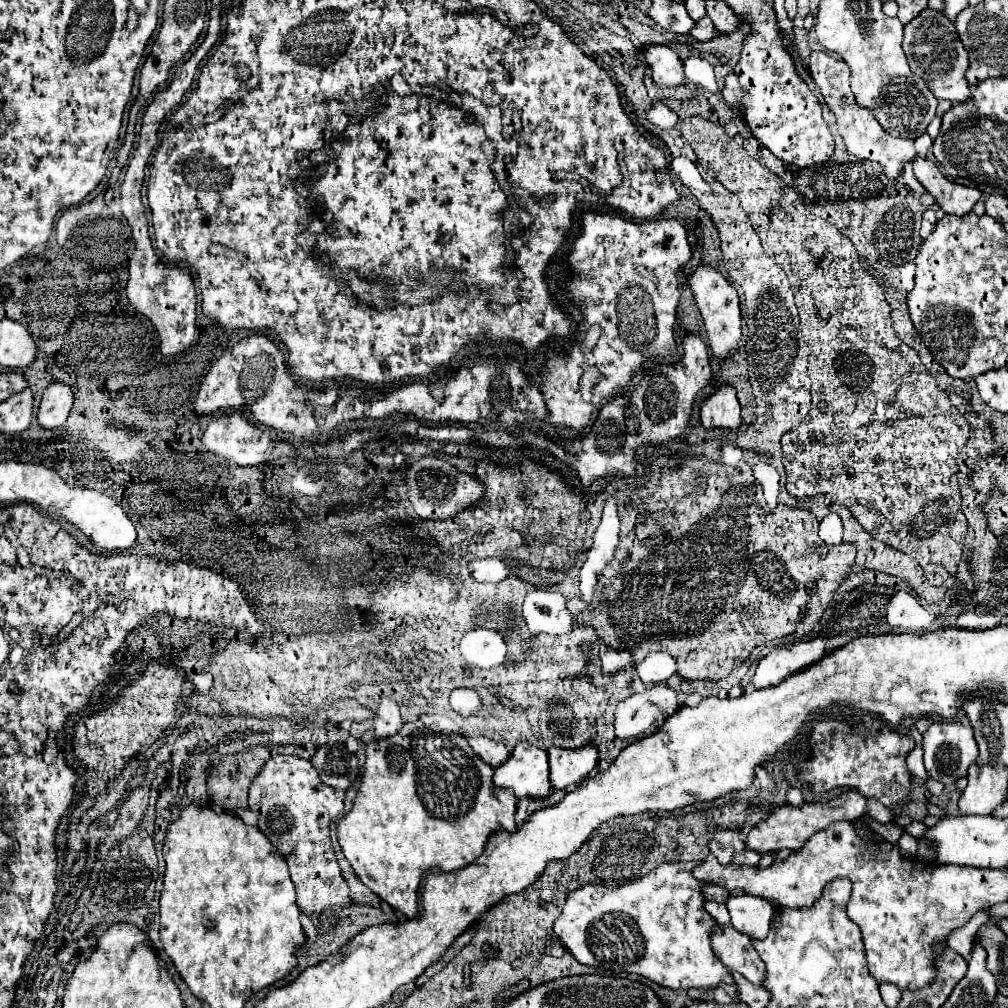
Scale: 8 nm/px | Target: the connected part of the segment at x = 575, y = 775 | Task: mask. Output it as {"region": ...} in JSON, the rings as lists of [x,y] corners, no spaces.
{"region":[[[587,743],[577,749],[551,747],[549,765],[551,765],[553,789],[565,789],[569,785],[577,785],[579,781],[583,781],[583,777],[591,775],[597,763],[599,763],[599,751],[595,743]]]}

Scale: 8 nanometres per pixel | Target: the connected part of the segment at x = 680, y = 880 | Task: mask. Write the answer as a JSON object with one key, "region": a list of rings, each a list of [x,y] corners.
{"region":[[[699,861],[695,863],[663,863],[658,865],[649,874],[635,879],[635,881],[629,881],[625,885],[619,885],[619,887],[611,887],[608,885],[595,885],[595,889],[589,889],[589,887],[579,887],[575,891],[571,891],[567,895],[567,903],[563,907],[563,913],[561,917],[555,921],[555,935],[561,939],[561,943],[567,947],[567,951],[583,965],[591,965],[591,967],[599,967],[599,969],[607,969],[607,971],[615,971],[615,973],[635,973],[635,975],[641,975],[661,987],[667,987],[667,989],[691,989],[691,987],[701,987],[701,989],[709,989],[709,987],[717,987],[719,983],[733,983],[733,977],[731,977],[731,971],[719,961],[719,957],[713,953],[711,949],[711,929],[715,927],[715,919],[703,909],[703,895],[701,895],[701,887],[705,885],[703,881],[695,879],[691,875],[691,869],[699,865]]]}

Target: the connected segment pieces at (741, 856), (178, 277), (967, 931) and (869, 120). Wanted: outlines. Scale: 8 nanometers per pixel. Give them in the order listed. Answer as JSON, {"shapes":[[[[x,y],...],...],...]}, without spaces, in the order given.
{"shapes":[[[[745,849],[743,853],[735,853],[733,857],[739,859],[735,863],[741,863],[741,865],[757,865],[759,859],[761,859],[761,855],[757,851],[749,851],[749,849]]],[[[123,171],[123,217],[131,221],[135,251],[129,261],[129,281],[127,281],[127,297],[135,305],[139,313],[143,313],[157,329],[161,337],[161,353],[171,357],[183,353],[193,337],[195,337],[195,311],[197,311],[197,293],[193,285],[193,275],[183,267],[167,267],[165,261],[157,255],[151,237],[149,237],[147,215],[141,203],[141,171]]],[[[987,909],[977,912],[964,926],[955,929],[947,936],[946,945],[968,960],[972,950],[973,937],[977,929],[987,921],[995,924],[994,920],[989,917]]],[[[813,51],[809,57],[809,73],[817,83],[825,105],[831,109],[831,113],[837,119],[839,133],[847,145],[847,151],[857,159],[877,161],[883,167],[885,177],[895,183],[903,171],[903,165],[917,157],[913,139],[891,136],[879,125],[879,121],[875,121],[875,117],[871,117],[871,113],[867,113],[867,109],[859,109],[859,105],[855,105],[855,97],[849,85],[849,69],[845,61],[823,51]]]]}

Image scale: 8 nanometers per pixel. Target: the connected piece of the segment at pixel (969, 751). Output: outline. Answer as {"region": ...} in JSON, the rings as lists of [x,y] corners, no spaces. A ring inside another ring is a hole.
{"region":[[[937,721],[923,733],[923,751],[925,751],[927,773],[933,779],[947,785],[947,783],[955,783],[957,779],[967,775],[967,767],[977,757],[977,743],[975,743],[975,737],[973,737],[969,725],[963,725],[957,721],[955,723],[953,721],[943,721],[943,723]]]}

